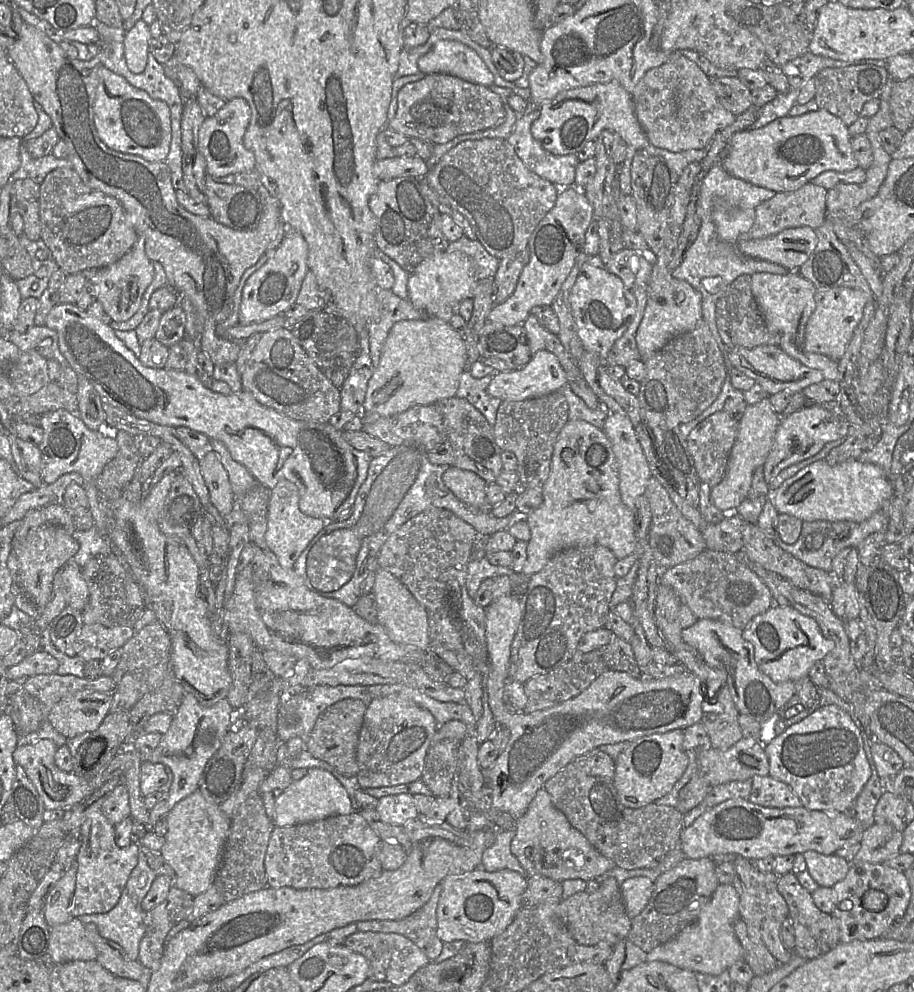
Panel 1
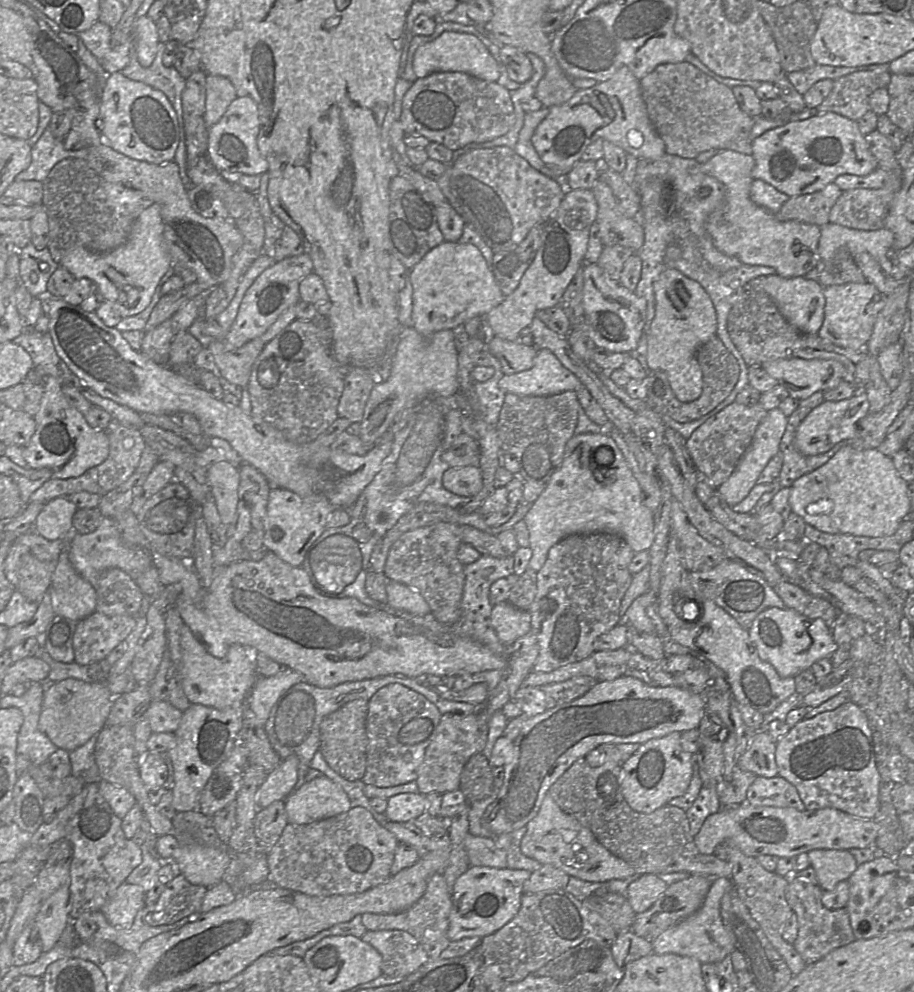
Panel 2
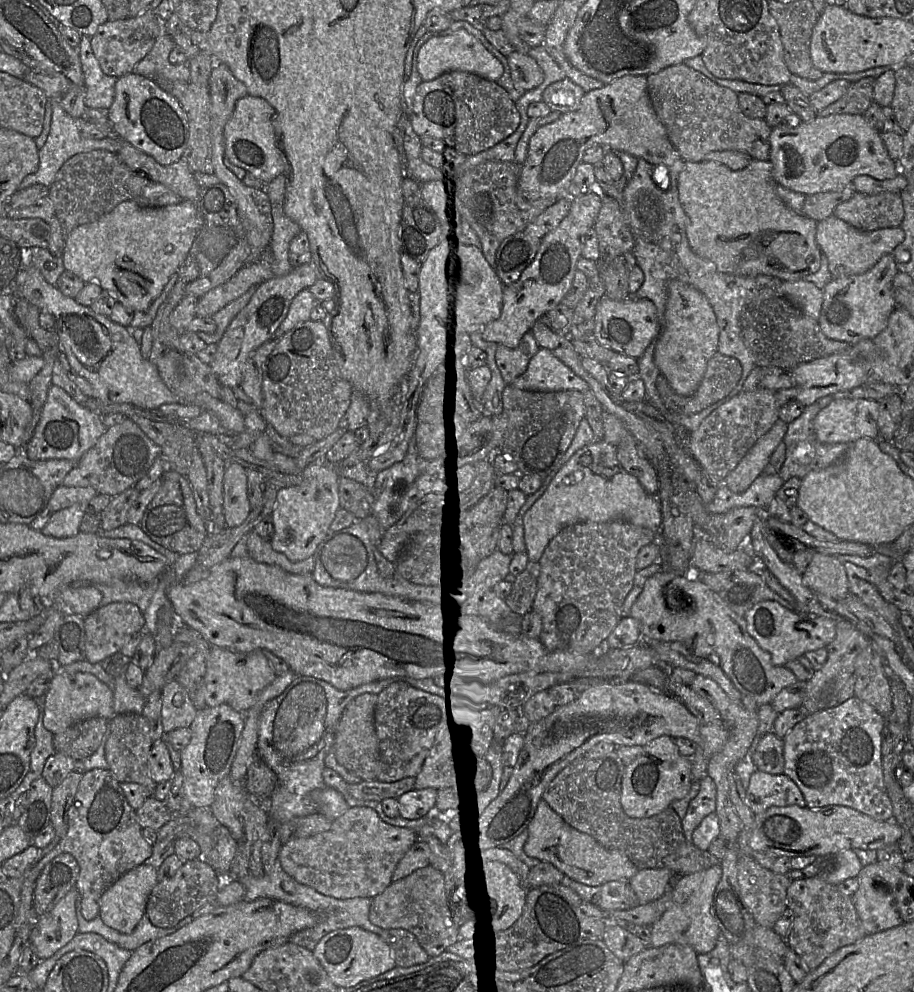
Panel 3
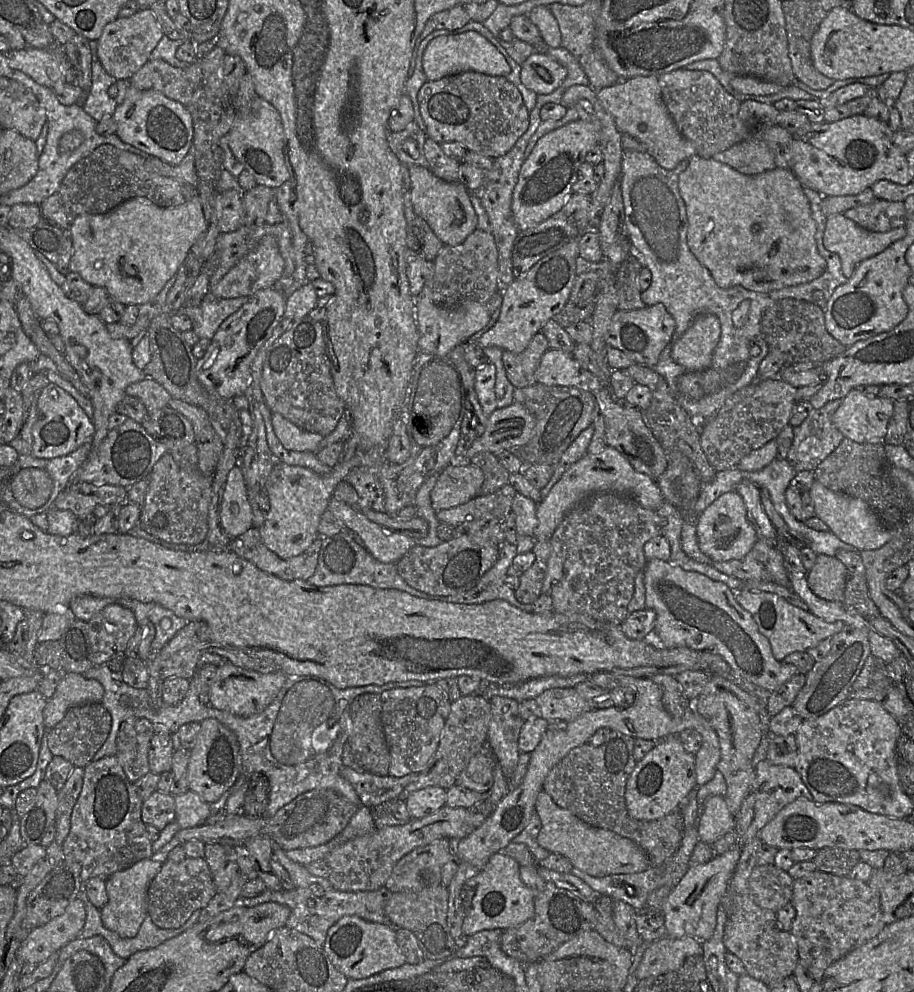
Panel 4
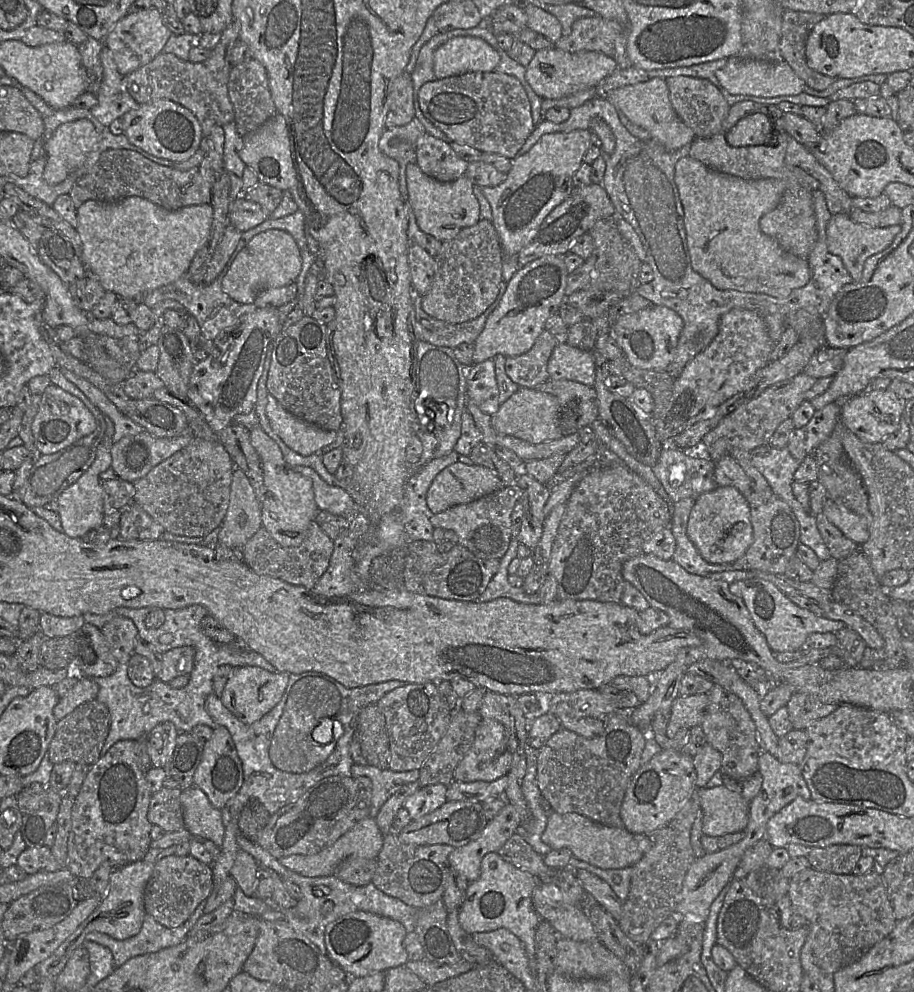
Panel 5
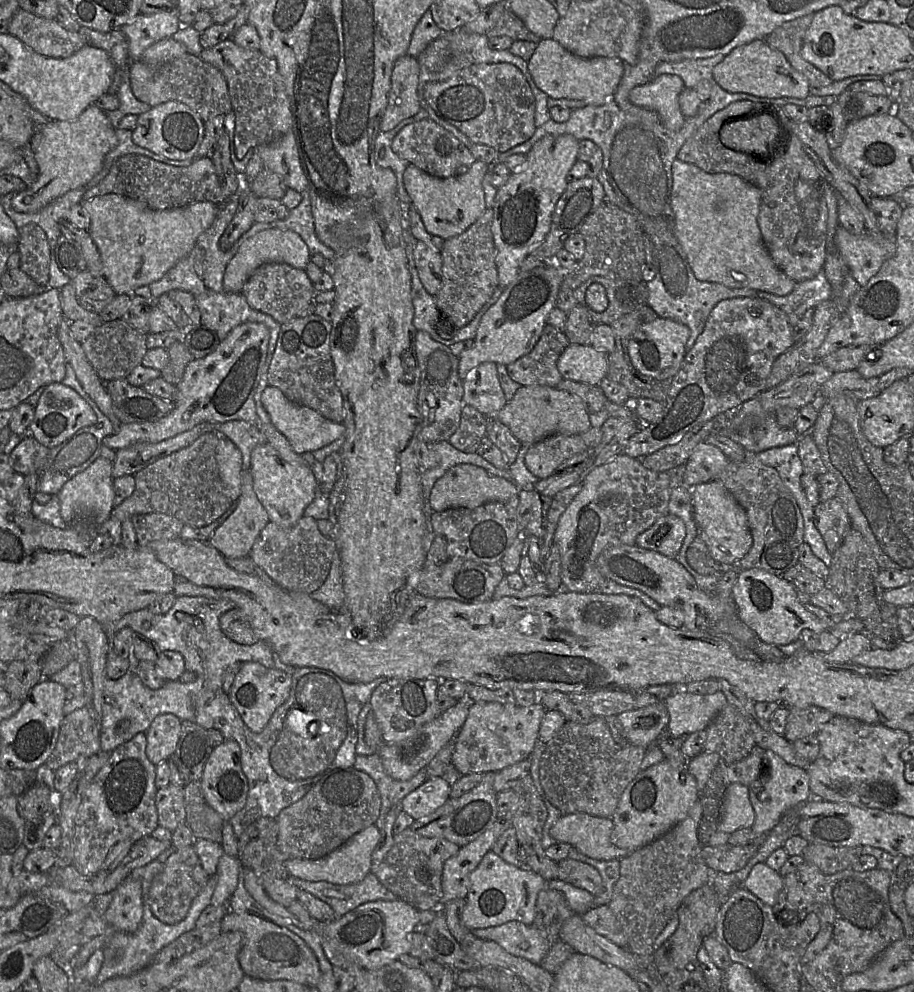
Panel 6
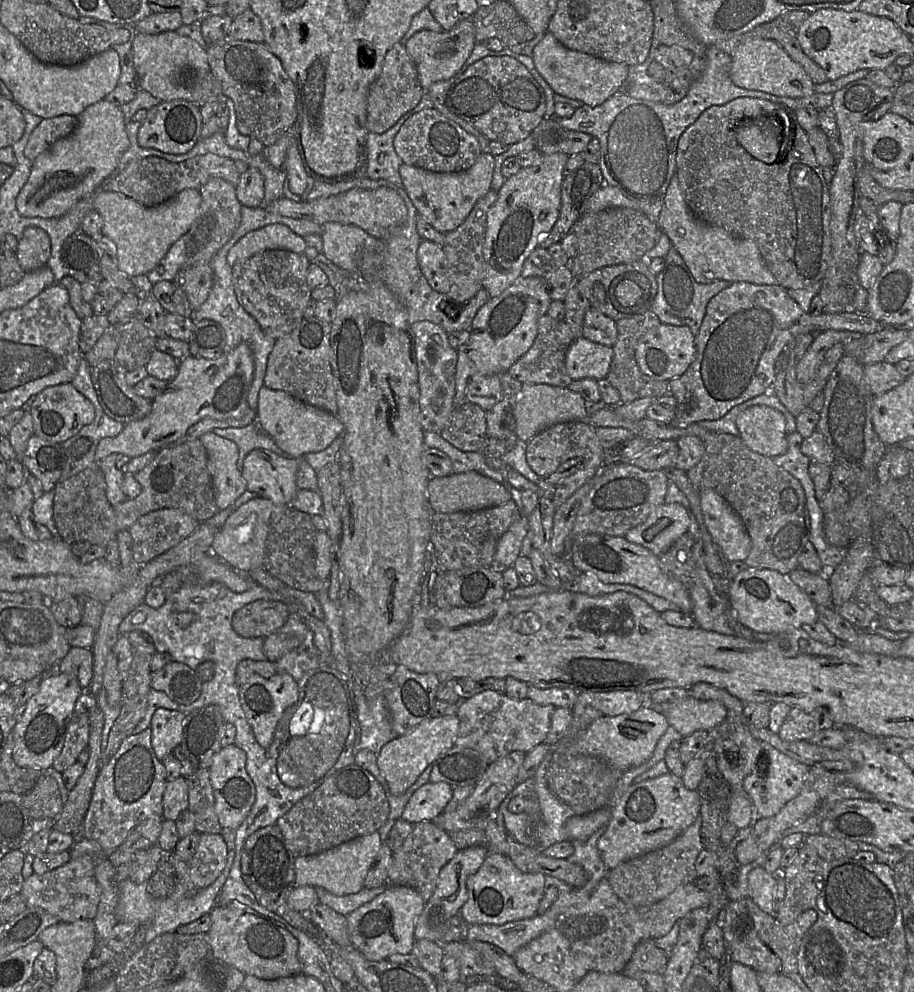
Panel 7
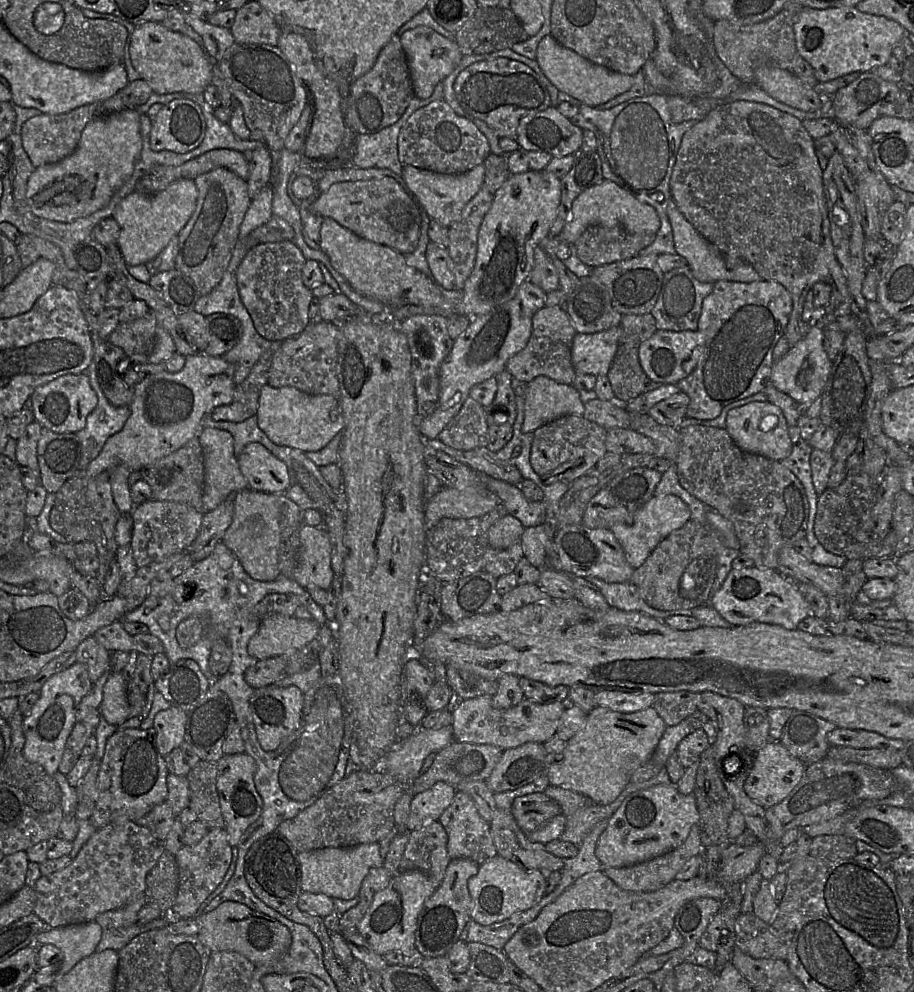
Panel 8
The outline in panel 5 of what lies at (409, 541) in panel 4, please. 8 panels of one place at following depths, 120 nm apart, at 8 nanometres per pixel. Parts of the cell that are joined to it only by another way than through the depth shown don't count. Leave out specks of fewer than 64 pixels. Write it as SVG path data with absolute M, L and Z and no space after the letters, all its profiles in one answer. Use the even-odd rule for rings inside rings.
M308 466L291 467L294 471L308 477L312 481L315 502L320 511L341 516L349 521L355 519L361 511L350 493L340 487L330 486Z

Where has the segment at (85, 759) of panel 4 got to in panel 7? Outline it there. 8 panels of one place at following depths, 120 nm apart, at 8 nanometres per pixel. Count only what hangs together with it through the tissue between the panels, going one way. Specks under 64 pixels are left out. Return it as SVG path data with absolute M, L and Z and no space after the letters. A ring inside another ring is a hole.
M74 712L66 728L62 750L54 760L52 767L62 773L76 763L81 751L88 747L89 733L89 715Z

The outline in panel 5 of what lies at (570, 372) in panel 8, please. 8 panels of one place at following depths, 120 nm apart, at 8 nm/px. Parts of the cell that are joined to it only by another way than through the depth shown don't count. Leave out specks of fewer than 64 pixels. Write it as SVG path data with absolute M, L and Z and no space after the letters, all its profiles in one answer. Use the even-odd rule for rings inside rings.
M544 329L529 351L519 356L505 357L508 377L520 388L529 389L548 381L548 361L558 344L556 338Z

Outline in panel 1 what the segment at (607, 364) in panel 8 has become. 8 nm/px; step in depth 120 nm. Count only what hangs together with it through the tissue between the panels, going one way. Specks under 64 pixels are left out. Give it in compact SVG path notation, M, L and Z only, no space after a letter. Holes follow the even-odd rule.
M539 350L520 369L494 374L487 391L501 401L522 401L559 391L568 385L567 372L550 351Z

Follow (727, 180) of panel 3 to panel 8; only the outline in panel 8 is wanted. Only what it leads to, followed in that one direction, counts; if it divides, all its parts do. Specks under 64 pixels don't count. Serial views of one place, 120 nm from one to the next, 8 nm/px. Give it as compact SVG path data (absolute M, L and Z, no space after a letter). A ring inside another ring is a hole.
M673 199L670 200L666 212L672 228L676 253L687 260L687 266L698 281L715 283L719 280L726 280L749 283L762 280L762 277L750 264L739 265L733 269L727 268L725 259L717 246L707 241L693 225L688 222L677 208Z

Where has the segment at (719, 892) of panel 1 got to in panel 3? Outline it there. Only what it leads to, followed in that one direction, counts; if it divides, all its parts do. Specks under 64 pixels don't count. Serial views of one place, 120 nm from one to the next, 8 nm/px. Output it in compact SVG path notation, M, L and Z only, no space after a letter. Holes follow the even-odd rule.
M720 864L682 875L676 885L671 888L672 905L652 925L650 945L654 947L666 944L689 945L698 954L705 954L713 950L721 930L711 914L711 906L721 877L722 867Z

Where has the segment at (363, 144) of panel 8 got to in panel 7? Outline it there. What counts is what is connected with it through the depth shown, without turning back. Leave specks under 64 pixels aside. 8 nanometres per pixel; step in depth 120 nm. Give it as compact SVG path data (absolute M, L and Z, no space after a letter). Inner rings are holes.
M424 91L424 95L418 105L404 114L391 129L382 134L368 133L366 138L368 164L365 176L376 180L384 179L398 187L404 188L399 172L403 160L395 151L394 138L409 117L425 108L432 107L432 100Z

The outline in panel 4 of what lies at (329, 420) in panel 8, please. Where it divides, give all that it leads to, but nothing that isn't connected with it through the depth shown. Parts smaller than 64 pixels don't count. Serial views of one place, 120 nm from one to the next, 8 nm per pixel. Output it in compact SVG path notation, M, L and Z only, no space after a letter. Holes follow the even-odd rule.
M272 413L274 431L281 444L288 450L317 452L324 436L301 429L280 413Z

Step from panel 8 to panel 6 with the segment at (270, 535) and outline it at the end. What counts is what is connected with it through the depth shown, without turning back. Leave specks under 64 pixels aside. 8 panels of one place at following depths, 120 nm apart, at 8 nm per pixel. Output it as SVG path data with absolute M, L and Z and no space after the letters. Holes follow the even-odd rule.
M250 471L241 472L241 494L232 515L214 532L209 544L226 559L247 557L260 532L270 522L253 489Z

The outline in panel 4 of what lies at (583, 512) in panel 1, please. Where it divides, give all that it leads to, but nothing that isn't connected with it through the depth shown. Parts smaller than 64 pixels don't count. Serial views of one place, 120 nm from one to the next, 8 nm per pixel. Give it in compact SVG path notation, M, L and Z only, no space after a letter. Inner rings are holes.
M607 446L600 453L585 454L580 460L572 464L552 487L548 495L537 504L538 525L534 530L534 539L550 540L555 529L570 510L588 497L605 492L631 497L642 507L654 511L657 511L665 501L655 480L636 471L616 448Z

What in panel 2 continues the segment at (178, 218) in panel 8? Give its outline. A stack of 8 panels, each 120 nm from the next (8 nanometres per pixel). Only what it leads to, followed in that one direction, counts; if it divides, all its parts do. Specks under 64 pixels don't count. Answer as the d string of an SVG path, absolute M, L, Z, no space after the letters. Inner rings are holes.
M148 210L129 227L129 237L125 244L110 255L79 255L64 266L75 280L91 280L102 290L109 303L121 318L132 318L143 313L149 306L156 289L167 276L173 262L162 243L162 217L158 210Z

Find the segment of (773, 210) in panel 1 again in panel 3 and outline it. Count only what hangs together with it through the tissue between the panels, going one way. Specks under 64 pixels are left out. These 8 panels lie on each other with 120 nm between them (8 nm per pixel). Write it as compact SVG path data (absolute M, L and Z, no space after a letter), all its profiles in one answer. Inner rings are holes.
M847 185L841 191L820 192L805 197L802 214L816 222L819 222L831 215L834 209L842 202L849 200L856 190Z

